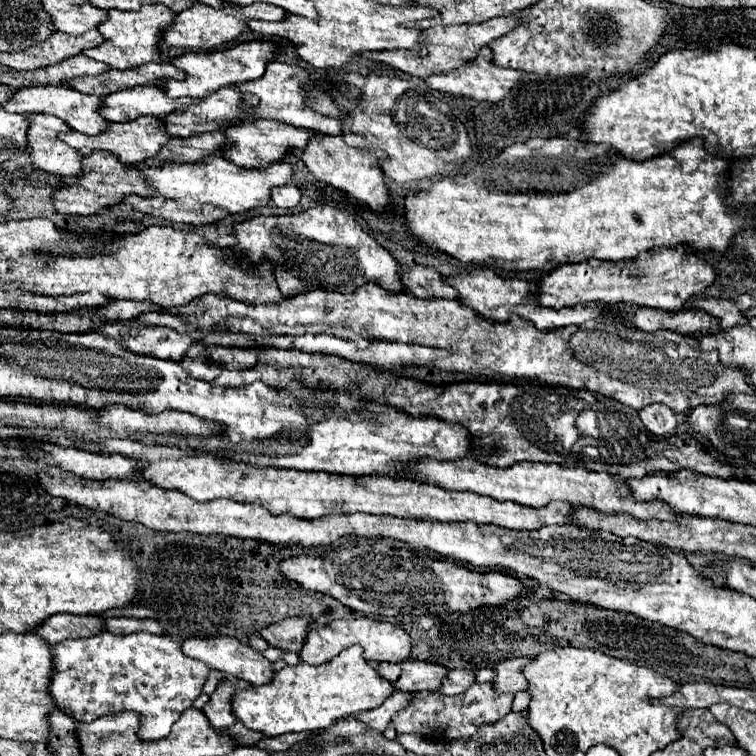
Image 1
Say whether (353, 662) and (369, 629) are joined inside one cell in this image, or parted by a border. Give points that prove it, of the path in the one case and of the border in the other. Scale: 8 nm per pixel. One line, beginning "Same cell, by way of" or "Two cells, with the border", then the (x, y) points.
Two cells, with the border (301, 661), (306, 664), (319, 666), (331, 660), (343, 649), (358, 645), (363, 648), (362, 656), (369, 663), (376, 664)

